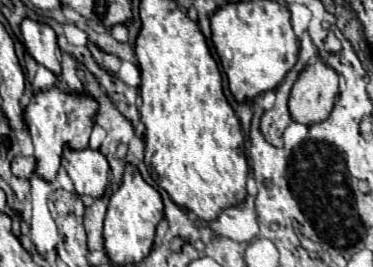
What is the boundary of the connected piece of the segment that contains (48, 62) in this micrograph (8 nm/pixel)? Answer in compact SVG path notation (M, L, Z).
M23 18L21 34L23 34L23 42L25 42L29 54L39 64L49 68L55 76L59 76L59 72L61 72L61 64L57 58L59 46L57 46L57 36L55 36L53 28L45 22L35 22L35 20Z

